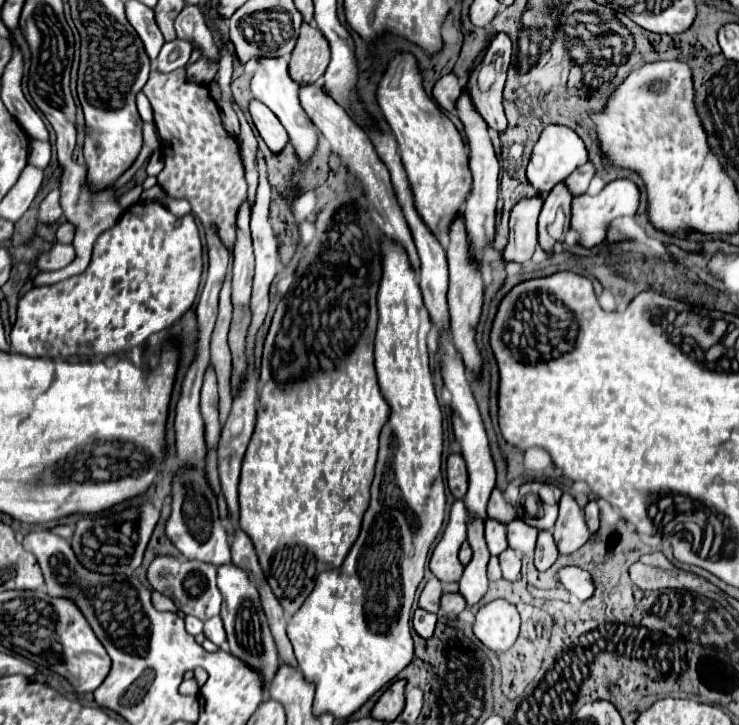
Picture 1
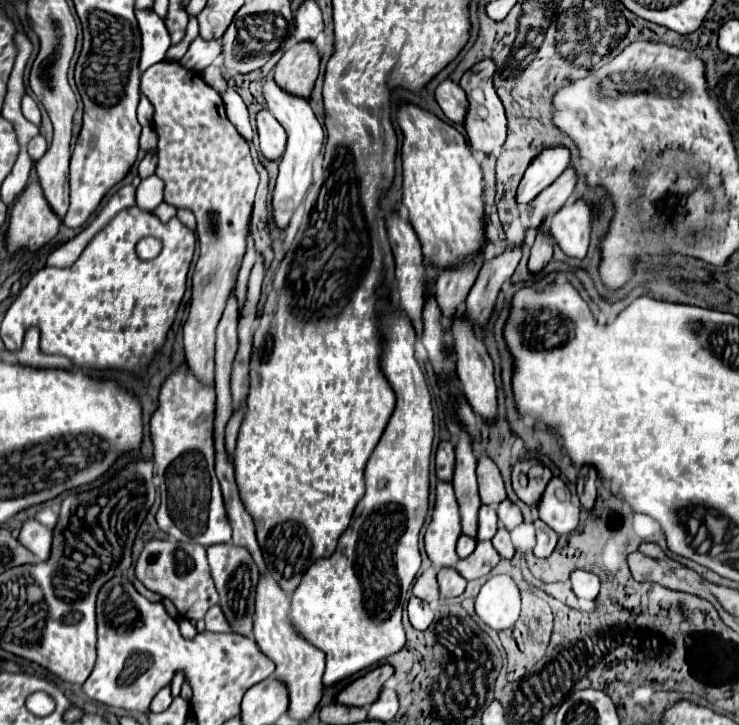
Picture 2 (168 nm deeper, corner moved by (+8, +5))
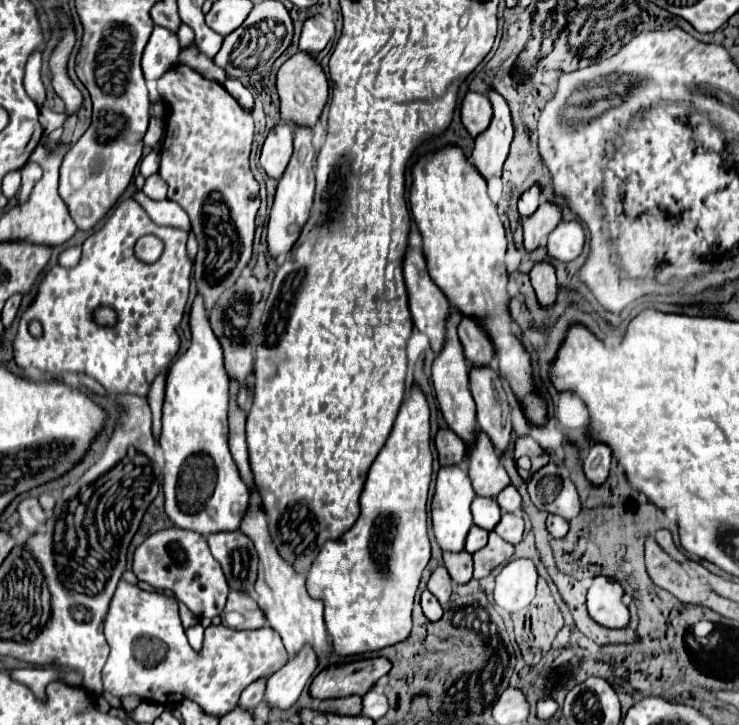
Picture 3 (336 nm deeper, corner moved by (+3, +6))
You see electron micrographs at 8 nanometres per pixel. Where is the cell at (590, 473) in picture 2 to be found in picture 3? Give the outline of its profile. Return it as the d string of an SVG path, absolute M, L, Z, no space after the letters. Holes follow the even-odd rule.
M594 443L584 459L584 473L586 477L594 483L600 485L604 483L604 479L608 477L608 469L610 469L610 461L612 461L612 451L608 449L608 445L604 443Z

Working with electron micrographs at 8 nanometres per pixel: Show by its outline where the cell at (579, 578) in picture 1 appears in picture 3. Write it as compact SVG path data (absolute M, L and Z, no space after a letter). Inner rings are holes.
M596 577L588 589L590 617L608 629L626 629L630 623L630 609L622 603L624 589L616 579Z

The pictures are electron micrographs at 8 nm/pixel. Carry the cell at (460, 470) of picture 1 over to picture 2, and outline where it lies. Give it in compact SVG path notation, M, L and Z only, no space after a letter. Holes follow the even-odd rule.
M441 442L437 448L437 478L441 482L451 482L455 472L455 446L451 442Z

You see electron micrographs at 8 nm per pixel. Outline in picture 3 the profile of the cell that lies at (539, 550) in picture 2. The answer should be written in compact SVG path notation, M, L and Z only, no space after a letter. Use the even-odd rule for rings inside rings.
M548 515L546 527L552 533L552 537L556 537L556 539L560 539L560 537L564 537L568 533L568 521L564 517L560 517L560 515Z

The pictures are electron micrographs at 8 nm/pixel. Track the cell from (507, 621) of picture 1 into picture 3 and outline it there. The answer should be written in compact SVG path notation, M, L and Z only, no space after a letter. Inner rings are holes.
M512 559L496 575L496 589L494 589L496 605L512 613L526 607L526 603L530 603L536 595L536 581L538 571L532 559Z

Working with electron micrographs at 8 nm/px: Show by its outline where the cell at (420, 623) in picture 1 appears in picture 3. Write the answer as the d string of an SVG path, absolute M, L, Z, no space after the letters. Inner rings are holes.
M428 589L422 593L422 611L430 621L438 621L442 617L442 605L436 601L436 597Z

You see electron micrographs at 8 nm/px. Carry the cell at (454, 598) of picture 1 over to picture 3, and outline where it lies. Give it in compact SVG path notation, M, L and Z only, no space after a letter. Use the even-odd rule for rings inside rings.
M444 551L444 567L448 569L454 583L468 583L472 579L472 555L468 551Z

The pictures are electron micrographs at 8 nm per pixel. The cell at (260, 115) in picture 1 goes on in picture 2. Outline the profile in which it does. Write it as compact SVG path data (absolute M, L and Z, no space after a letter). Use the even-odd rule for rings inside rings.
M261 110L257 114L257 132L259 132L263 156L269 160L279 160L285 150L287 138L283 126L267 110Z

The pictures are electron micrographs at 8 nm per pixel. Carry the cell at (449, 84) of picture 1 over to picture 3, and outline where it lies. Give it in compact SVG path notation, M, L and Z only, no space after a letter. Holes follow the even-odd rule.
M470 91L462 101L460 115L468 133L472 137L478 137L478 133L482 133L482 129L486 129L492 121L492 105L486 95Z

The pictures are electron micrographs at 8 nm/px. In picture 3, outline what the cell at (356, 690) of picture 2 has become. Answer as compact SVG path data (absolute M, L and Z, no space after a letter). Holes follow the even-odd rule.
M370 657L342 665L328 665L314 677L310 685L310 697L322 701L348 695L364 695L382 675L390 671L390 667L392 665L386 657Z

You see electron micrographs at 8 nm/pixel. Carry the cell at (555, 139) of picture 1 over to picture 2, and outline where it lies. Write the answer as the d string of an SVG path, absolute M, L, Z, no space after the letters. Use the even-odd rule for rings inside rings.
M547 146L539 156L531 160L525 176L517 188L517 202L531 202L541 190L545 190L571 162L571 152L565 146Z

